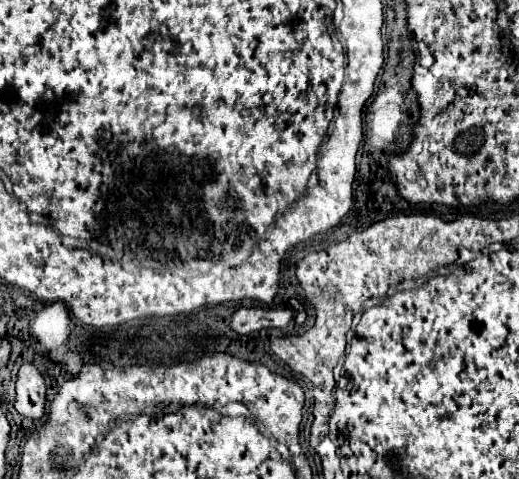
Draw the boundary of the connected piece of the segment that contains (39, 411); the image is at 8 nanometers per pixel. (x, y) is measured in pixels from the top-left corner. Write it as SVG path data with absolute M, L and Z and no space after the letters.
M23 363L19 369L15 409L29 419L39 419L45 413L45 381L33 363Z

